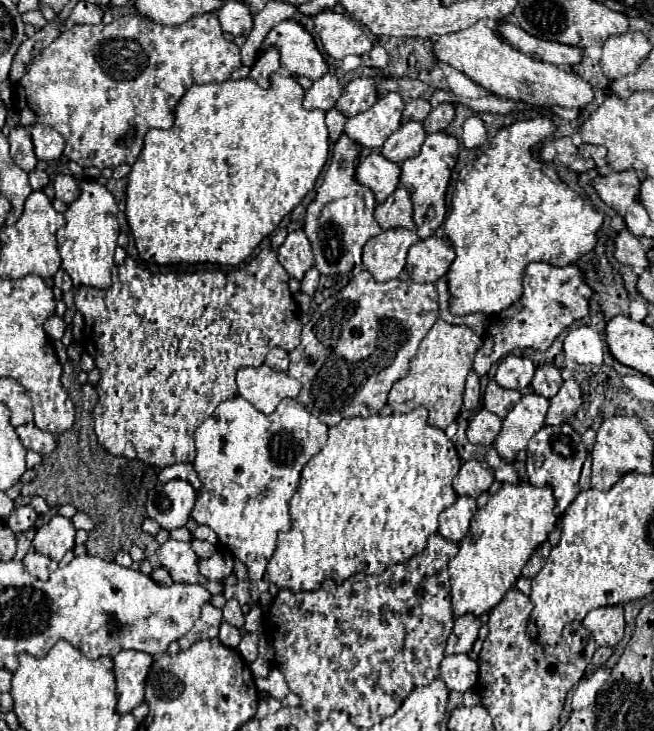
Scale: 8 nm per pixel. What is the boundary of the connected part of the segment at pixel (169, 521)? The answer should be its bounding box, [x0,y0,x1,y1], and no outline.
[146,479,196,531]

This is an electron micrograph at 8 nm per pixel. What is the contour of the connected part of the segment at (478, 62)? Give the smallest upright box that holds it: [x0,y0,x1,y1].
[434,19,594,109]

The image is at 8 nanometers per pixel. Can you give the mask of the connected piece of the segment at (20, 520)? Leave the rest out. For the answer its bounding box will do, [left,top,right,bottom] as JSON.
[8,505,38,534]

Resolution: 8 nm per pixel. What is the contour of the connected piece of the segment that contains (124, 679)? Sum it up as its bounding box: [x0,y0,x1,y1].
[114,651,152,713]

